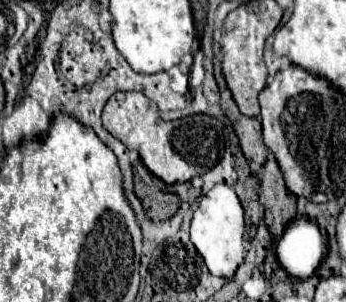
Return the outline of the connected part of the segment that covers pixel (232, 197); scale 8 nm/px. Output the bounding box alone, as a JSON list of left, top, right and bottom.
[191,183,246,279]

